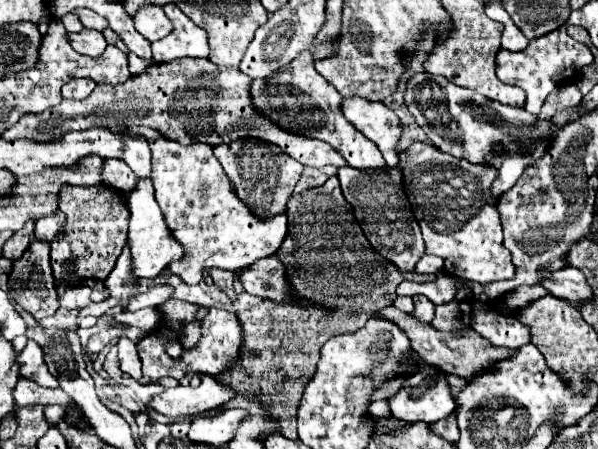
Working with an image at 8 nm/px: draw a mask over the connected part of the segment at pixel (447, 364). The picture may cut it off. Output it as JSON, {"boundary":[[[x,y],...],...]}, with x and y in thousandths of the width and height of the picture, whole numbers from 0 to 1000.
{"boundary":[[[645,684],[639,693],[629,693],[622,706],[635,706],[635,710],[645,710],[645,715],[662,715],[662,724],[669,724],[669,733],[676,733],[676,742],[686,755],[689,777],[699,786],[702,804],[709,804],[716,813],[726,813],[729,822],[736,822],[742,831],[773,840],[779,849],[789,844],[803,822],[813,822],[823,808],[860,791],[856,777],[823,768],[816,755],[803,751],[793,733],[776,733],[776,742],[742,742],[742,737],[726,733],[722,724],[702,724],[702,715],[696,715],[689,702],[672,697],[662,684]]]}

